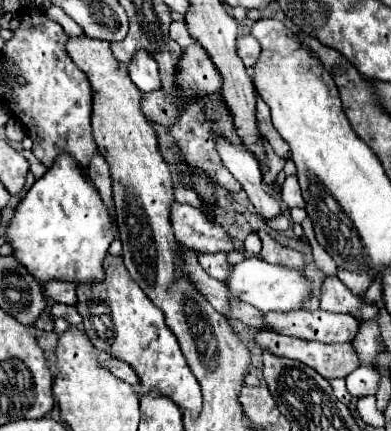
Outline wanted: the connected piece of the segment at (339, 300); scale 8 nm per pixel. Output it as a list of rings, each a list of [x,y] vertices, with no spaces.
[[[327,277],[321,287],[321,309],[325,311],[345,311],[357,315],[361,309],[361,297],[353,295],[337,277]]]

